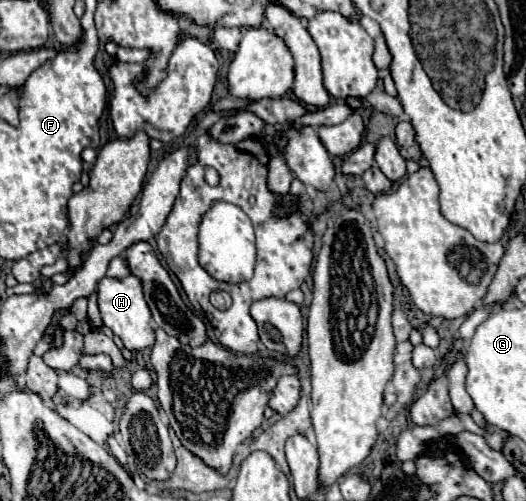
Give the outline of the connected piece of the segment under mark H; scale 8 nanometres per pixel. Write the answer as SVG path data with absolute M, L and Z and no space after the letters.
M133 275L113 279L113 277L103 277L97 285L97 303L101 311L103 323L123 341L123 345L131 351L141 351L147 347L153 347L155 343L155 333L151 329L151 311L143 299L143 289L141 281Z

